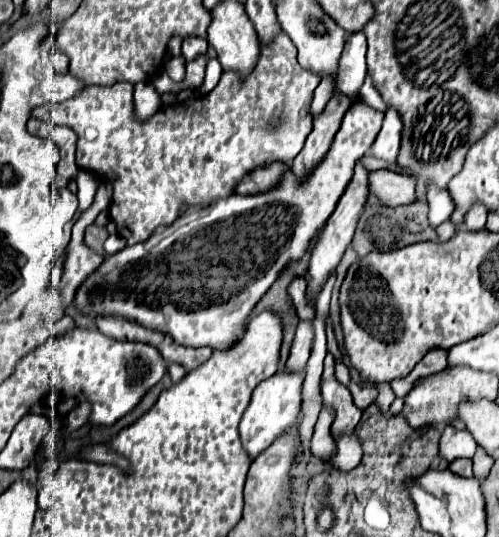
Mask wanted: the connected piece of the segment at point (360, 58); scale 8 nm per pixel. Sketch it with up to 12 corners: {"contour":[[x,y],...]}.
{"contour":[[346,37],[338,89],[358,97],[366,79],[366,37]]}

